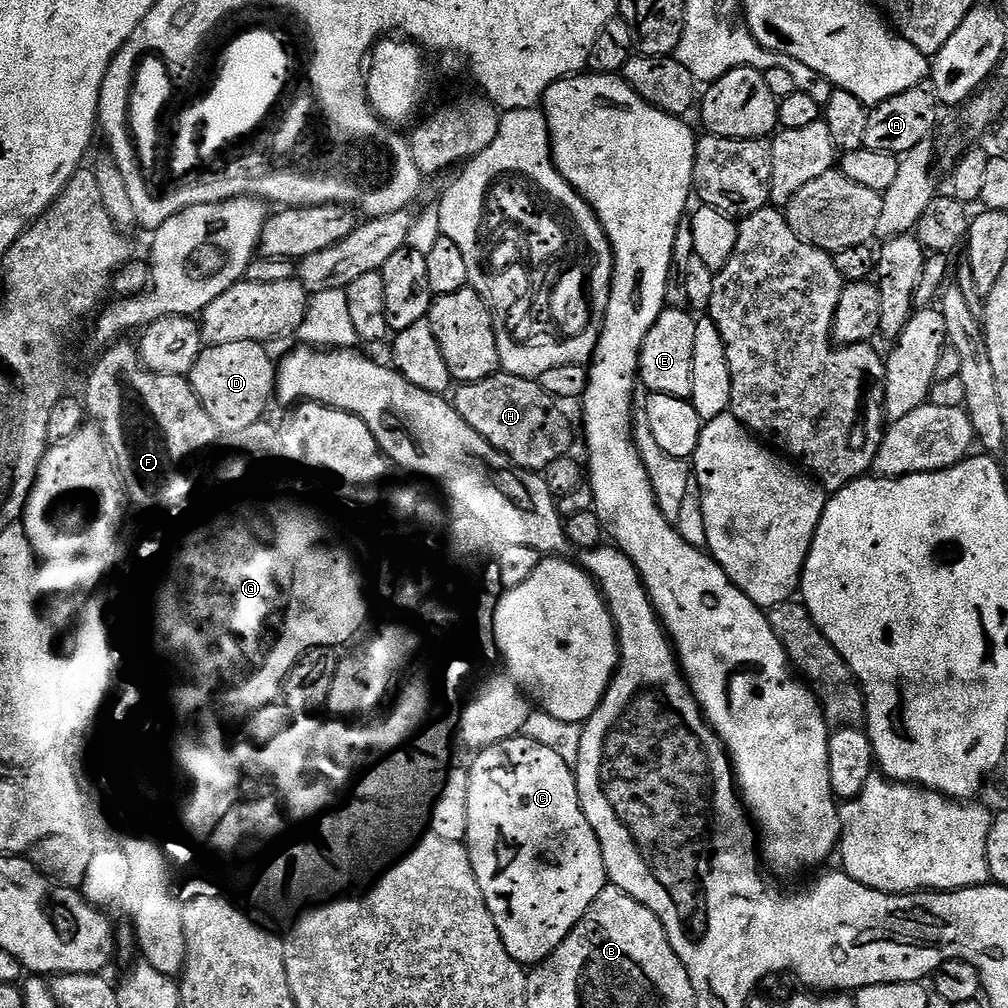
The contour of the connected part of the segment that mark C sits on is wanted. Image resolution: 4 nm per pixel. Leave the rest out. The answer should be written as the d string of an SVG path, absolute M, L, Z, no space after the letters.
M521 734L515 740L504 741L492 749L485 749L478 760L470 764L472 777L470 778L470 830L466 847L472 855L472 865L478 878L478 886L482 886L482 894L486 898L486 906L498 926L498 934L510 954L521 966L536 966L548 959L566 937L576 929L576 925L592 910L592 903L602 894L604 888L609 887L608 870L604 865L602 846L582 810L582 802L576 785L576 773L573 765L566 763L550 746L542 746L538 742L528 739Z

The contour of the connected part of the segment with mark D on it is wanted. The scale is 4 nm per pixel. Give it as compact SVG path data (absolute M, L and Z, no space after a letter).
M242 340L207 345L186 379L202 406L206 406L206 414L214 418L217 429L227 434L250 426L250 422L265 415L264 407L276 391L276 369L277 365L268 357L268 348L261 341Z

